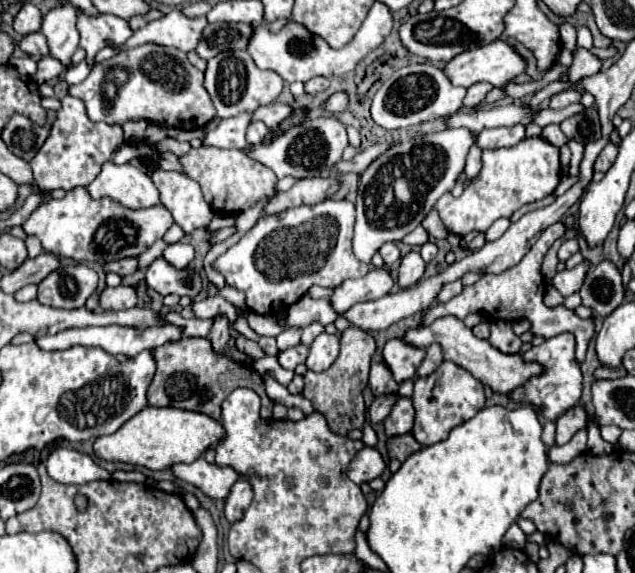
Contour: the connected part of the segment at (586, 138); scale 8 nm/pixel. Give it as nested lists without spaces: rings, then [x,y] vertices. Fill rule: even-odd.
[[[586,108],[582,114],[576,114],[560,124],[562,132],[568,136],[568,140],[576,140],[582,144],[594,142],[602,136],[598,112],[594,108]]]

